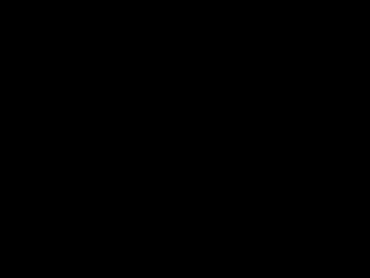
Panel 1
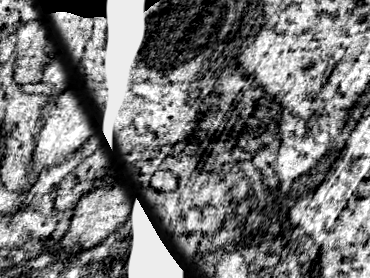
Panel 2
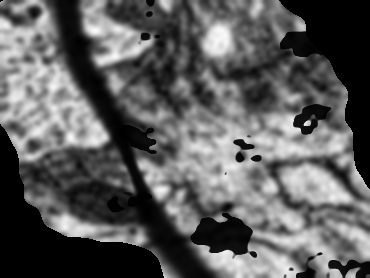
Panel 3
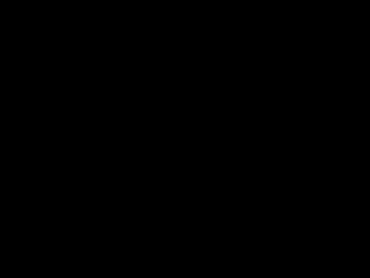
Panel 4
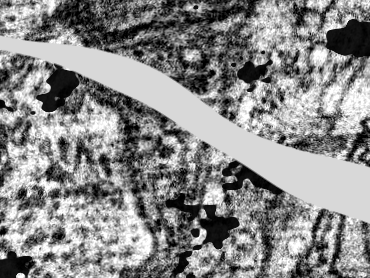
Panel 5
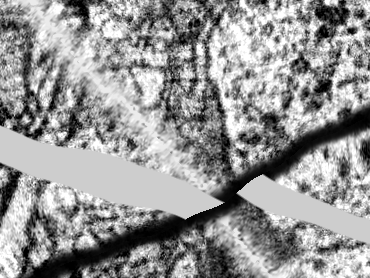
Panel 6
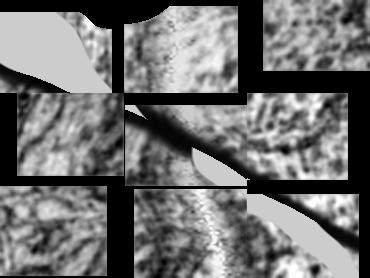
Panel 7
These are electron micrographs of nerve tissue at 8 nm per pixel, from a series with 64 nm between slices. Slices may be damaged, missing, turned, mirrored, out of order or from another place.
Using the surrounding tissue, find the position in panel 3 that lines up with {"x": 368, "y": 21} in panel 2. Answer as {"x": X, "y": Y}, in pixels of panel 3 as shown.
{"x": 12, "y": 52}

